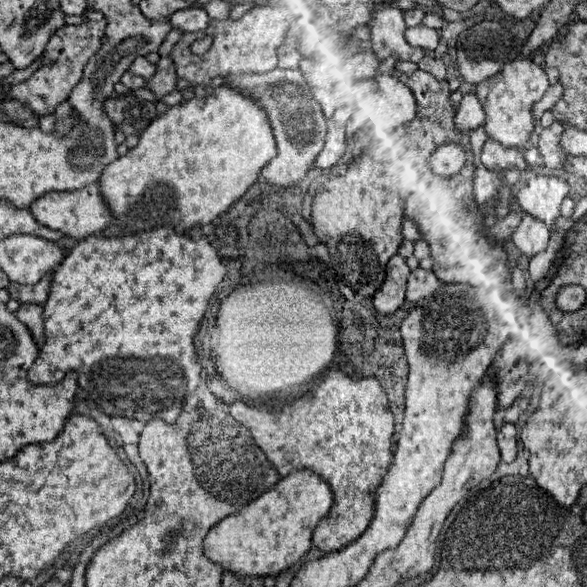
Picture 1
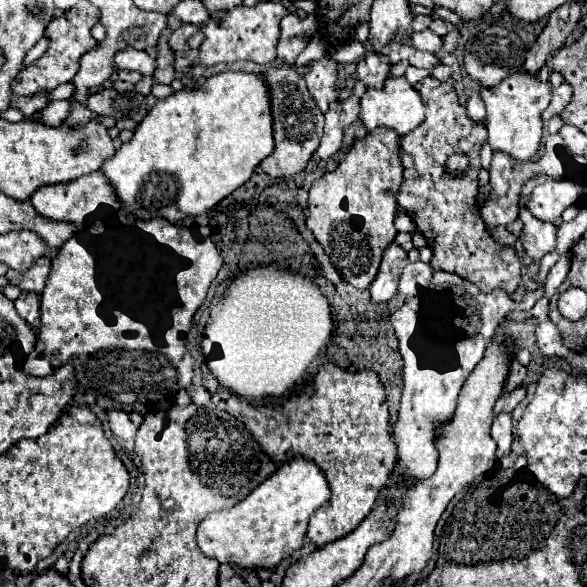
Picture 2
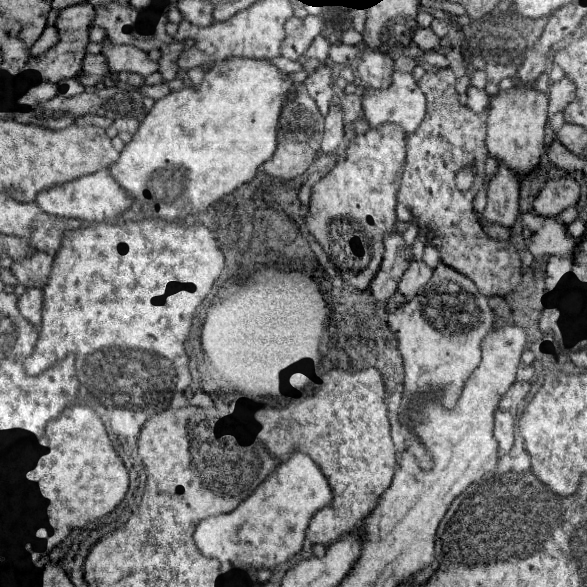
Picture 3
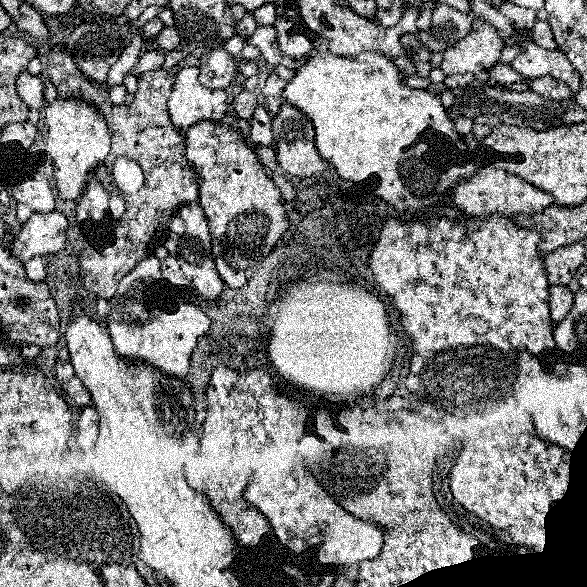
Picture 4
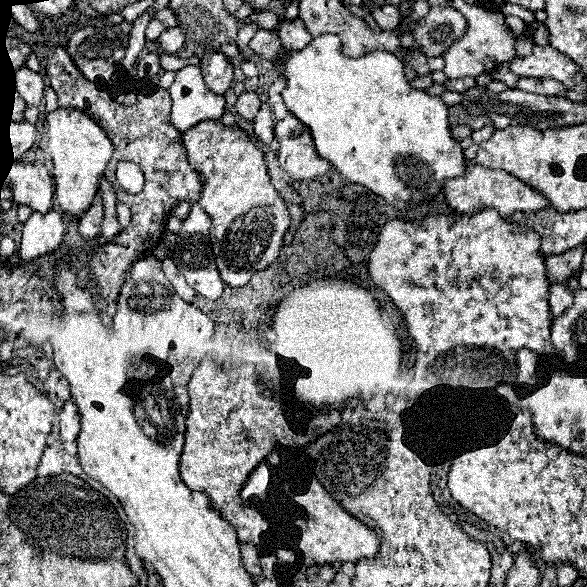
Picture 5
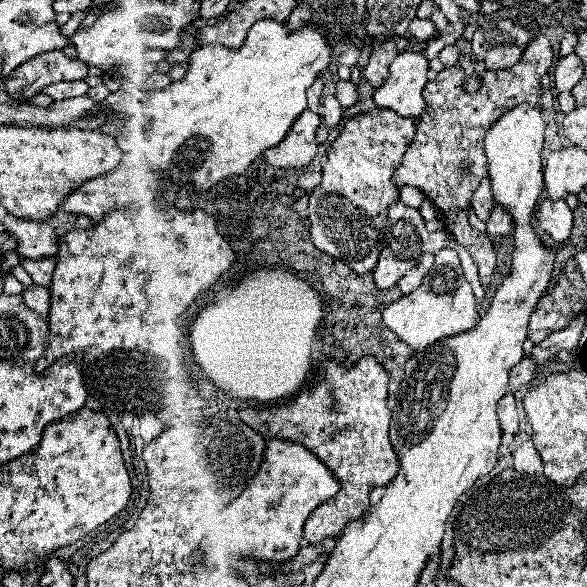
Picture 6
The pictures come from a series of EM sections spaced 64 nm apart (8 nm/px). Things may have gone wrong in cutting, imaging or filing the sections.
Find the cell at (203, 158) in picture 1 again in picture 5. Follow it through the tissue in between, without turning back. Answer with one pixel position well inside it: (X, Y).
(377, 133)

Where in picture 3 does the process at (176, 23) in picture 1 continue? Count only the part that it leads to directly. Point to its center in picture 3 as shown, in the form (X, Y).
(200, 12)

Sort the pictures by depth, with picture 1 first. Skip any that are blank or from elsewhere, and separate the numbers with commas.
1, 2, 3, 4, 5, 6

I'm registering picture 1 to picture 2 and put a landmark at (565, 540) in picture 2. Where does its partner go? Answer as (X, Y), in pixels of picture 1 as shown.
(570, 547)

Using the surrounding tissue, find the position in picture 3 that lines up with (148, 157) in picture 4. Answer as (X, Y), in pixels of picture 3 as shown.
(446, 158)

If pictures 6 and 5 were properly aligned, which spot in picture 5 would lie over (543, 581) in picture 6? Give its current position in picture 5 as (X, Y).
(33, 586)

